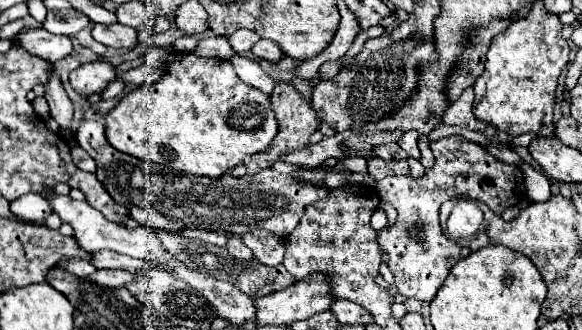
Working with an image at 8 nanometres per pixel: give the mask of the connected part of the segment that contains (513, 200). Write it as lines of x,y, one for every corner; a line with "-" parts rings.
461,134
431,142
431,150
435,156
435,164
433,168
425,170
423,176
387,176
377,182
377,192
381,200
391,202
397,210
397,220
377,232
379,248
387,256
387,266
395,276
395,286
399,294
427,302
433,300
453,264
457,264
471,252
469,248
453,244
443,234
439,224
441,204
453,198
471,198
485,202
495,214
503,214
505,208
515,206
521,198
525,198
521,168
515,164
499,162
491,154
485,154
483,146
463,138

